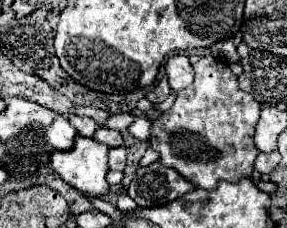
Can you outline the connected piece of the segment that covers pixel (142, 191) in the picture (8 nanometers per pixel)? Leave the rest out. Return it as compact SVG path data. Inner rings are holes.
M156 161L136 171L136 179L128 187L128 195L138 203L138 207L158 207L182 197L190 189L194 189L194 185L178 171Z

